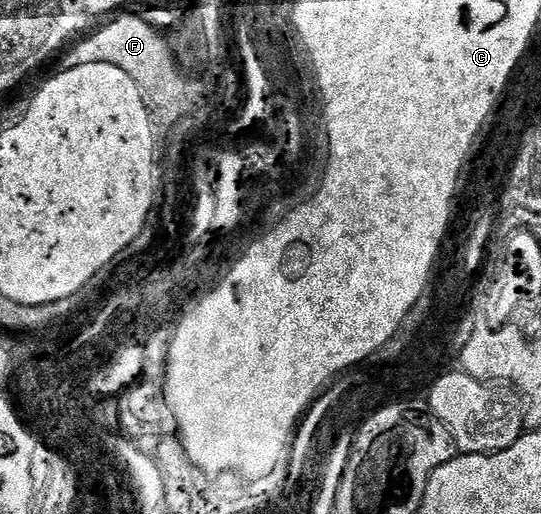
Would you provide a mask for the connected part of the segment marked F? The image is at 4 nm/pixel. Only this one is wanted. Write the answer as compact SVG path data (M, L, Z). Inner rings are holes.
M119 17L112 19L117 21L102 26L97 33L90 34L85 41L77 40L59 58L59 68L65 70L86 67L90 63L110 63L134 79L148 107L154 107L164 121L176 121L176 117L180 117L180 113L184 113L184 109L188 109L188 104L192 102L192 85L184 85L184 81L180 81L180 73L176 73L172 57L168 57L168 49L164 49L164 41L160 41L161 30L157 26L152 26L140 17Z

